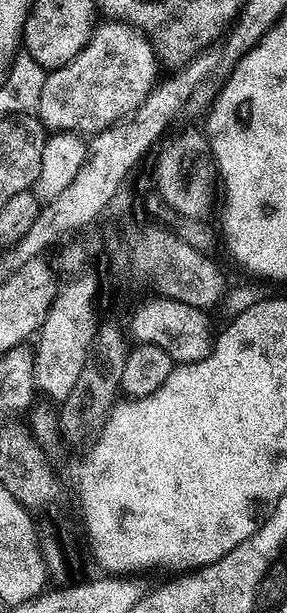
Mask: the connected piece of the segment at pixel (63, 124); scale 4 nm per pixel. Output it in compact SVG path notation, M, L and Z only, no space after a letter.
M102 22L95 26L84 49L80 49L68 65L53 68L46 76L36 114L51 132L103 131L116 120L133 113L159 78L160 63L145 32L130 22Z

